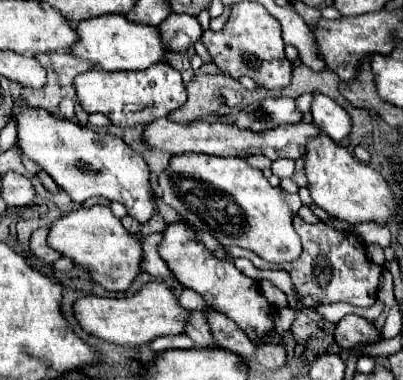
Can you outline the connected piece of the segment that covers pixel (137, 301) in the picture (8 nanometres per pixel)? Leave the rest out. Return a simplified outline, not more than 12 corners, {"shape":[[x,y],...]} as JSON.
{"shape":[[164,282],[126,298],[86,296],[80,326],[142,346],[184,334],[190,310]]}

